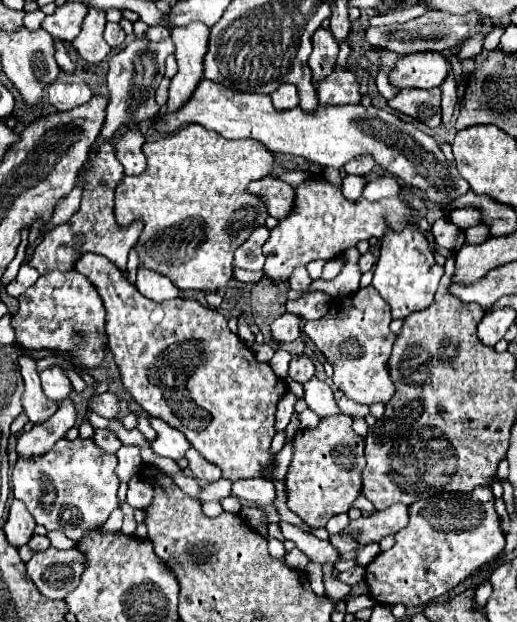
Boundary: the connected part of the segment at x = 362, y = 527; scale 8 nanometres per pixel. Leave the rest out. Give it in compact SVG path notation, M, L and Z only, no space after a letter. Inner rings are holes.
M397 503L385 511L377 511L369 517L359 517L351 521L341 535L331 537L331 543L341 553L353 551L363 543L375 543L387 535L395 535L407 523L409 523L409 505Z

